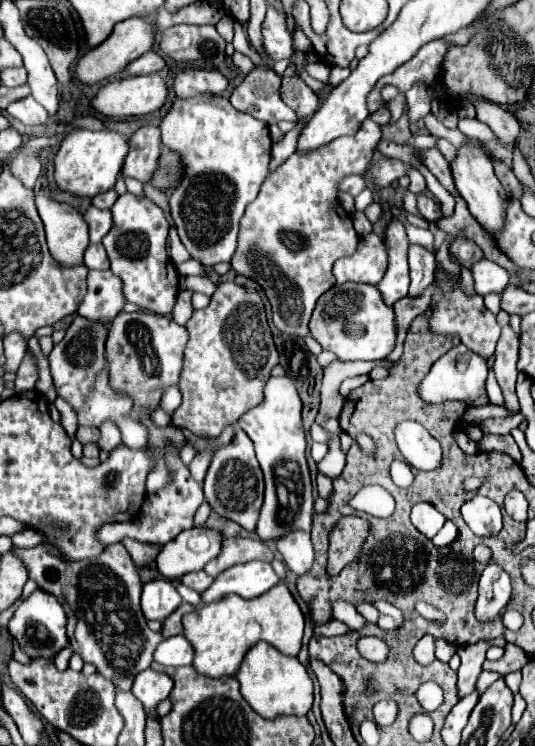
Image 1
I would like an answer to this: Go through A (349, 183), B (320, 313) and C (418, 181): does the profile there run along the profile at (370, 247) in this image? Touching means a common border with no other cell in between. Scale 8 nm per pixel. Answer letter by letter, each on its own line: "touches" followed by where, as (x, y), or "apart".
A: apart
B: touches (356, 282)
C: apart

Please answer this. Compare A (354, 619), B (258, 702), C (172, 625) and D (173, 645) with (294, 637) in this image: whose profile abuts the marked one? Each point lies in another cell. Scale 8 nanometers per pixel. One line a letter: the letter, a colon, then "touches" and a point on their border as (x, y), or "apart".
A: apart
B: touches (270, 644)
C: touches (182, 620)
D: touches (191, 645)

